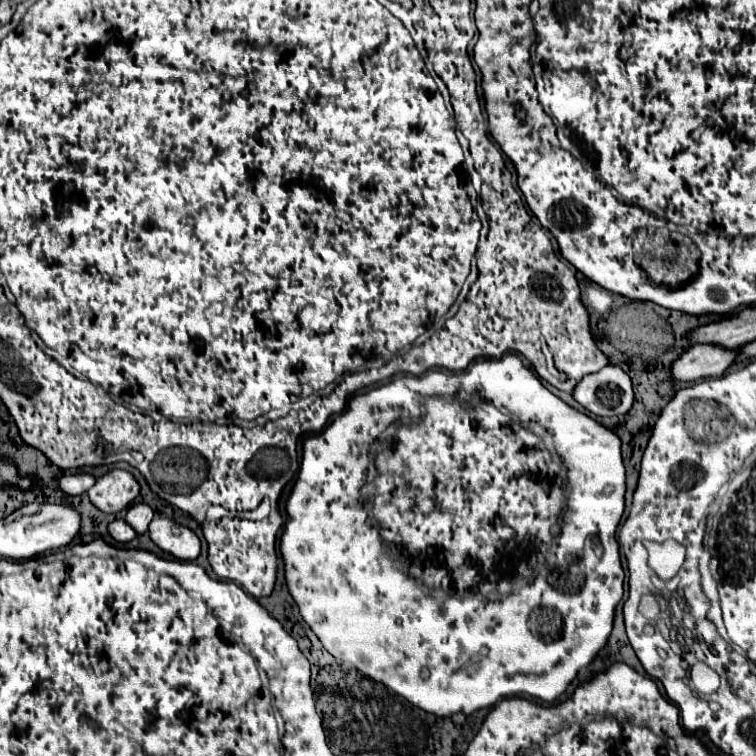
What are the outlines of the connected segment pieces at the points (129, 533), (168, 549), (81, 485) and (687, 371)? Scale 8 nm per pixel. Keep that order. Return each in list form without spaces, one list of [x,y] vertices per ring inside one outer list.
[[[116,519],[116,521],[112,521],[108,525],[108,535],[114,541],[118,541],[118,543],[128,543],[128,541],[132,541],[136,537],[136,533],[132,531],[132,527],[126,521],[122,521],[122,519]]]
[[[156,517],[148,533],[156,547],[178,561],[194,561],[200,555],[200,539],[188,527],[176,525],[170,519]]]
[[[72,473],[72,475],[60,475],[58,477],[58,489],[68,495],[68,497],[76,497],[86,493],[92,485],[94,485],[94,477],[86,475],[86,473]]]
[[[692,345],[672,365],[672,381],[692,383],[708,377],[722,377],[736,359],[738,349],[722,349],[714,345]]]

